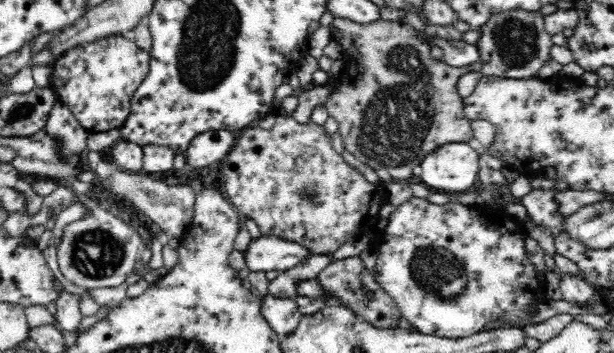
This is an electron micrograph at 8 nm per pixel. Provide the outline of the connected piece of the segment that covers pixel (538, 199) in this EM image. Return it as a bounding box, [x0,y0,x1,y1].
[518,189,565,234]

